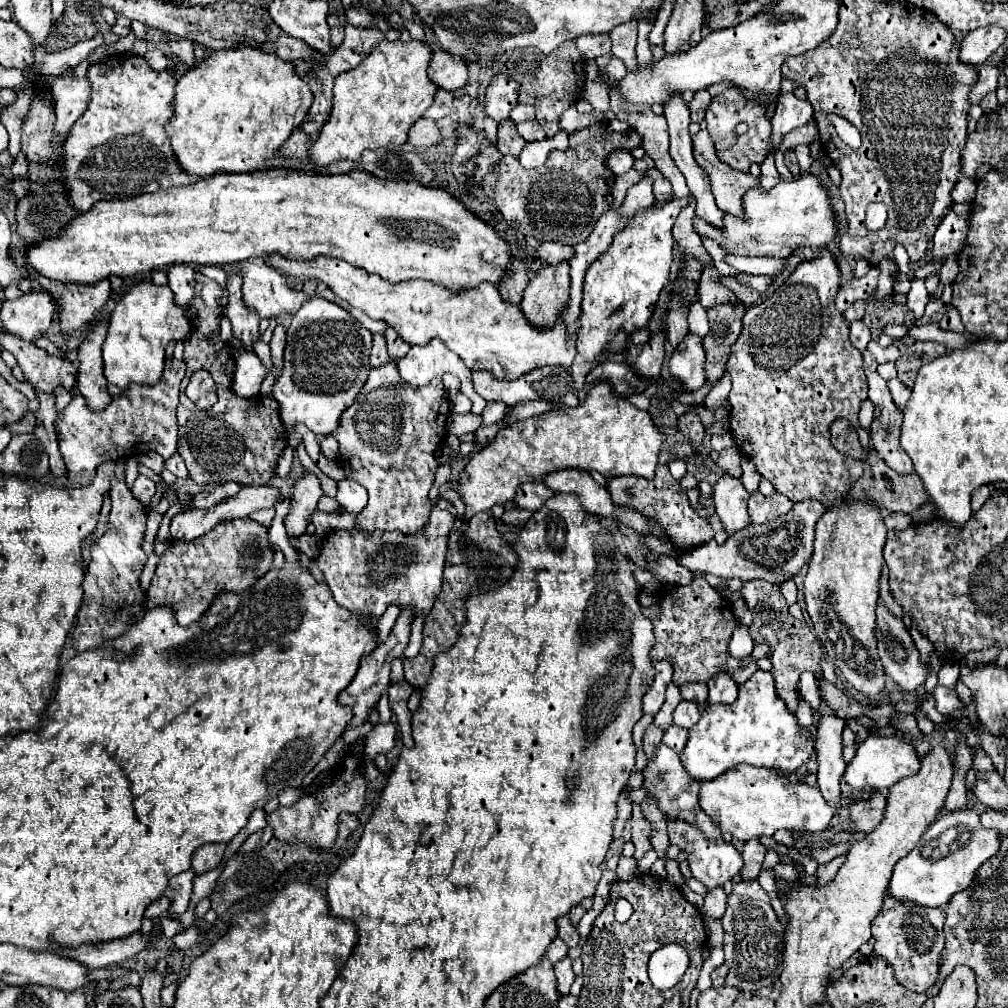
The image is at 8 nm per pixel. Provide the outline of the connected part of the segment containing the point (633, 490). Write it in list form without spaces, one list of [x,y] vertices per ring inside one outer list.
[[[657,466],[655,476],[651,480],[639,478],[639,476],[619,476],[609,480],[609,492],[613,496],[613,502],[621,506],[629,506],[645,514],[647,518],[653,518],[659,528],[665,530],[665,534],[671,538],[671,544],[675,550],[687,550],[697,544],[703,544],[713,538],[713,530],[705,518],[697,514],[697,510],[689,504],[685,490],[679,488],[679,482],[671,478],[667,466]]]

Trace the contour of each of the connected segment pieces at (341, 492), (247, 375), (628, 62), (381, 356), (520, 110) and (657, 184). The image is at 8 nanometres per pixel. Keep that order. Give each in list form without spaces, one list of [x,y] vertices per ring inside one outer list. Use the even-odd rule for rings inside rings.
[[[349,478],[337,482],[337,496],[335,498],[341,504],[341,508],[351,512],[351,514],[359,514],[367,504],[365,488]]]
[[[241,352],[235,360],[233,392],[241,398],[257,396],[265,374],[267,374],[267,368],[261,364],[261,360],[253,352]]]
[[[625,22],[615,26],[609,32],[609,38],[613,40],[613,54],[615,58],[623,60],[627,70],[635,70],[635,42],[637,42],[637,22]]]
[[[375,334],[375,336],[373,336],[373,348],[371,348],[369,364],[371,364],[371,368],[377,368],[377,366],[383,366],[385,362],[389,362],[385,338],[383,338],[383,334]]]
[[[523,104],[515,106],[513,112],[511,112],[511,120],[513,120],[515,124],[527,122],[527,120],[535,120],[535,106],[523,106]]]
[[[649,170],[647,172],[648,176],[653,178],[653,193],[655,196],[655,206],[663,206],[663,202],[669,202],[669,198],[673,196],[673,192],[671,192],[671,186],[669,186],[669,180],[665,180],[661,174],[659,174],[659,170]]]

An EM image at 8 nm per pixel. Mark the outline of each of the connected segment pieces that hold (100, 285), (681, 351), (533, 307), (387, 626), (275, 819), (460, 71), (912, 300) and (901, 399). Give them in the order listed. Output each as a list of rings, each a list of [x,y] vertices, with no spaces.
[[[29,268],[29,278],[35,280],[39,286],[43,286],[51,296],[55,296],[59,304],[59,324],[61,334],[69,336],[73,330],[79,330],[81,326],[89,324],[97,318],[97,314],[103,310],[105,302],[111,296],[109,280],[101,280],[97,284],[65,284],[57,280],[49,280],[33,268]]]
[[[687,334],[681,346],[673,352],[669,360],[669,372],[671,378],[685,390],[693,392],[699,390],[705,384],[705,372],[703,372],[705,352],[701,348],[701,338]]]
[[[553,264],[537,270],[523,292],[521,310],[539,330],[553,328],[569,304],[569,264]]]
[[[391,604],[387,608],[387,612],[377,620],[377,630],[375,630],[377,632],[377,642],[381,642],[381,640],[385,640],[389,636],[391,628],[393,628],[393,624],[397,620],[397,616],[399,616],[399,608],[395,604]]]
[[[349,754],[342,763],[336,778],[317,792],[303,794],[299,802],[287,808],[277,808],[267,814],[267,824],[273,828],[277,840],[283,842],[303,842],[307,846],[317,846],[319,850],[329,850],[339,834],[339,814],[341,812],[361,812],[365,806],[365,792],[369,780],[359,772],[361,754]]]
[[[435,50],[433,52],[433,58],[429,62],[429,80],[435,82],[439,88],[445,88],[445,90],[459,90],[461,86],[465,86],[467,82],[467,64],[445,52],[445,50]]]
[[[915,278],[911,282],[911,290],[907,294],[907,308],[915,314],[915,318],[921,318],[927,302],[929,302],[929,294],[927,294],[927,288],[925,288],[925,280]]]
[[[897,378],[889,380],[887,384],[889,384],[889,390],[891,390],[893,400],[895,400],[899,406],[905,406],[905,404],[907,404],[907,400],[909,400],[909,396],[911,396],[911,390],[909,390],[909,388],[905,388]]]

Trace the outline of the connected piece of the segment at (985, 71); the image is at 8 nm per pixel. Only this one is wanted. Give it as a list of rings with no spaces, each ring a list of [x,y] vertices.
[[[985,64],[979,68],[979,78],[977,78],[979,82],[969,92],[969,104],[971,106],[979,106],[983,96],[997,90],[997,76],[999,76],[999,68],[995,64]]]

